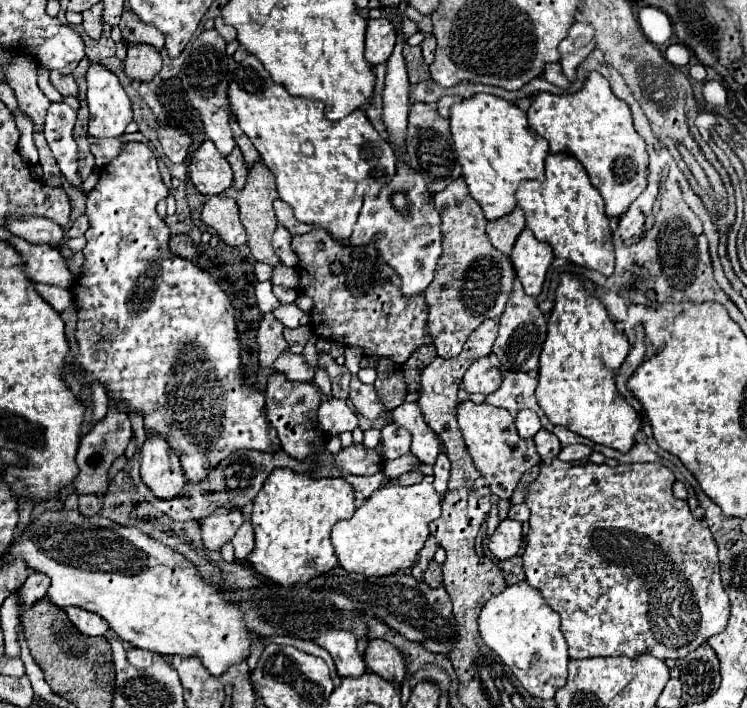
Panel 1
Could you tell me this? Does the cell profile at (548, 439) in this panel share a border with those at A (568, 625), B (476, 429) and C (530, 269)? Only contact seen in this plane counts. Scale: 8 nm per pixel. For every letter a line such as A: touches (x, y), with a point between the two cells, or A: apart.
A: touches (549, 463)
B: touches (536, 450)
C: apart

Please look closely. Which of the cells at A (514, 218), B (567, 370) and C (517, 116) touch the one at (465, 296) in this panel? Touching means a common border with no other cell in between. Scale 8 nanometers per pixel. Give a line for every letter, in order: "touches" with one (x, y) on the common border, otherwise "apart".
A: touches (492, 244)
B: apart
C: touches (474, 198)

